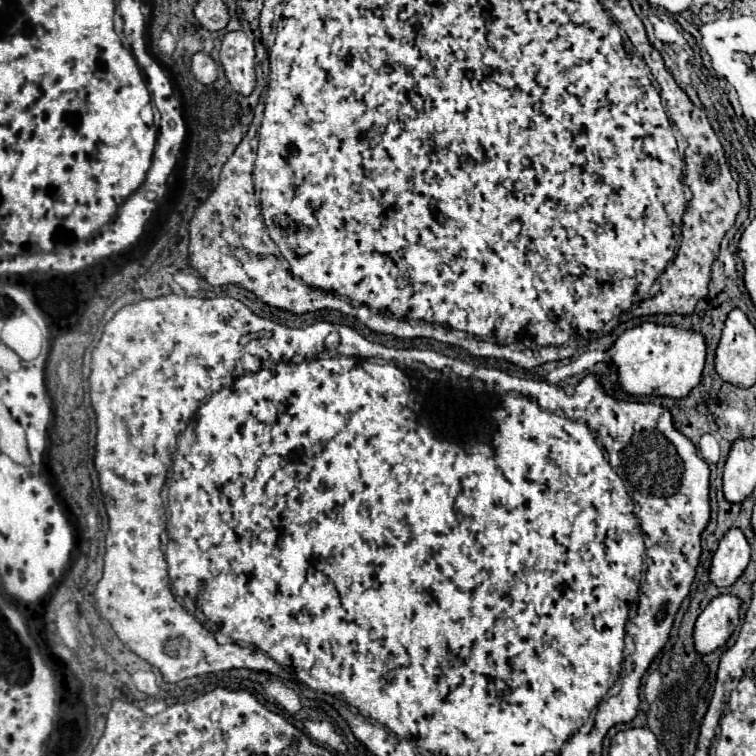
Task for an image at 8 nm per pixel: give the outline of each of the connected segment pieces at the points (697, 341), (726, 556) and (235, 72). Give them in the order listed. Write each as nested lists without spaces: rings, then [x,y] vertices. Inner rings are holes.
[[[642,322],[616,338],[608,350],[612,366],[618,370],[618,386],[632,396],[670,396],[684,398],[700,384],[706,360],[706,342],[698,332],[674,326]]]
[[[732,528],[718,544],[712,564],[710,564],[710,580],[718,588],[732,586],[740,574],[746,570],[750,562],[750,546],[742,534],[742,530]]]
[[[226,32],[222,38],[220,62],[230,86],[238,94],[250,96],[256,86],[252,40],[244,32]]]

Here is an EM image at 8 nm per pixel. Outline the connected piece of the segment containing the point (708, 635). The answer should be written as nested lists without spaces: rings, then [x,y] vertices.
[[[732,594],[716,596],[698,616],[694,626],[694,648],[710,654],[726,644],[740,622],[740,600]]]

